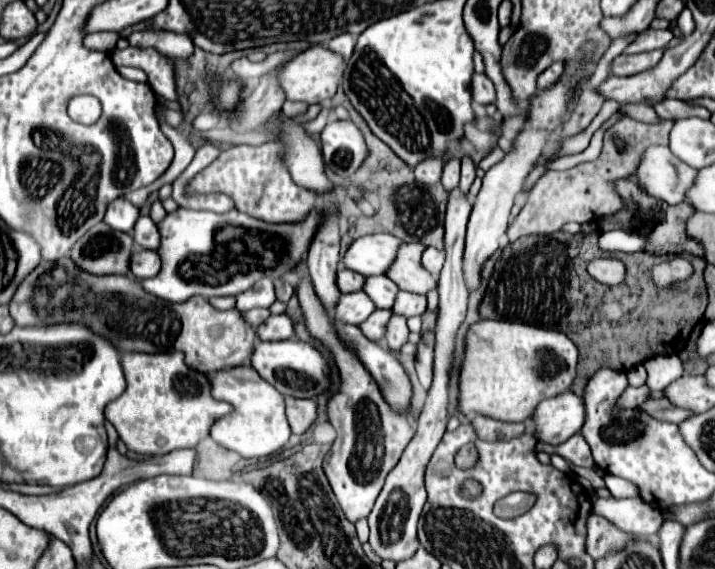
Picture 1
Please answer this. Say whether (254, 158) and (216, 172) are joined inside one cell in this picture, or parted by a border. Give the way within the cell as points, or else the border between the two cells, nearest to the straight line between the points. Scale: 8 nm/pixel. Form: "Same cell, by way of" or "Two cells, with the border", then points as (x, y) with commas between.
Same cell, by way of (236, 163)

